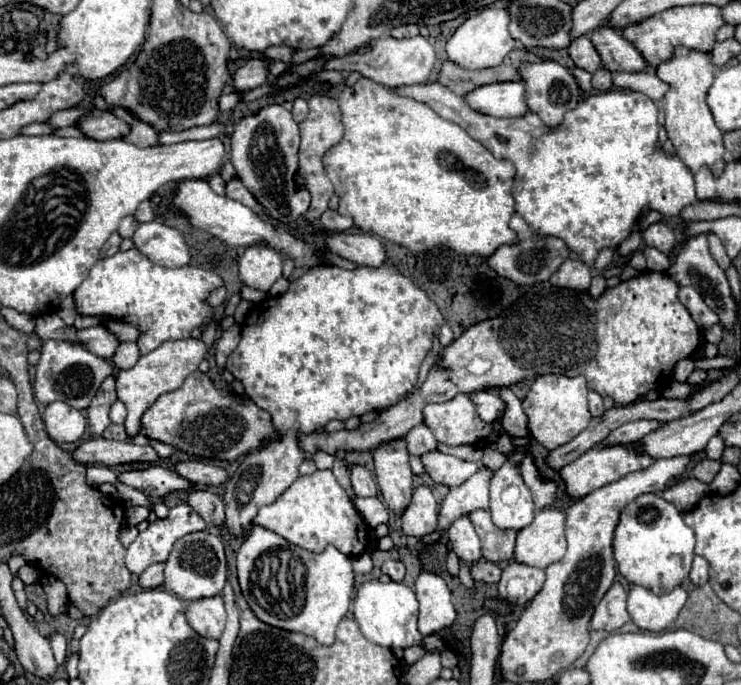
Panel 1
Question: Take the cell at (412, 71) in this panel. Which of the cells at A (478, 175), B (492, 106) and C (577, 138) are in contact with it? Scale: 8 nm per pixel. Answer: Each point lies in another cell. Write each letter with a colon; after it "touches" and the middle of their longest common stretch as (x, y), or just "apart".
A: touches (377, 82)
B: apart
C: touches (409, 84)

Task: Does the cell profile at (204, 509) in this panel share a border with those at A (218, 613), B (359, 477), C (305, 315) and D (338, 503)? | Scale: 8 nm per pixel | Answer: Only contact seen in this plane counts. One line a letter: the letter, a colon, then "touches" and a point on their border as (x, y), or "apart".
A: apart
B: apart
C: touches (223, 507)
D: apart

